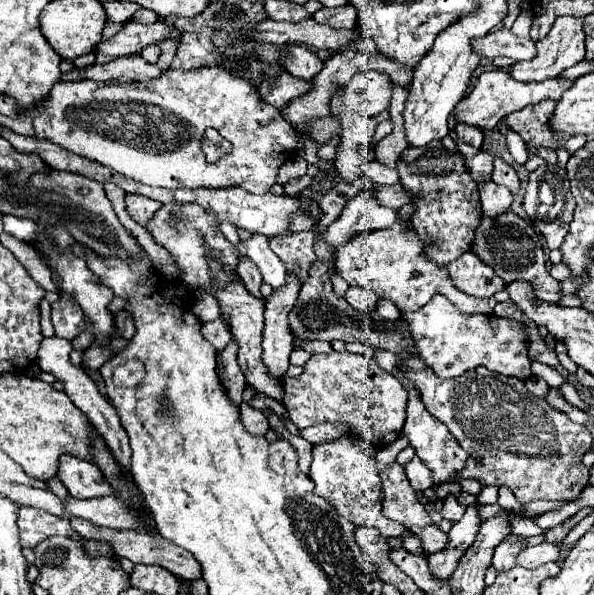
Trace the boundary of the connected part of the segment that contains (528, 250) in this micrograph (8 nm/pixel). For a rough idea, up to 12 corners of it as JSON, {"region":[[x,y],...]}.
{"region":[[514,212],[482,216],[472,248],[506,284],[560,300],[540,234]]}

